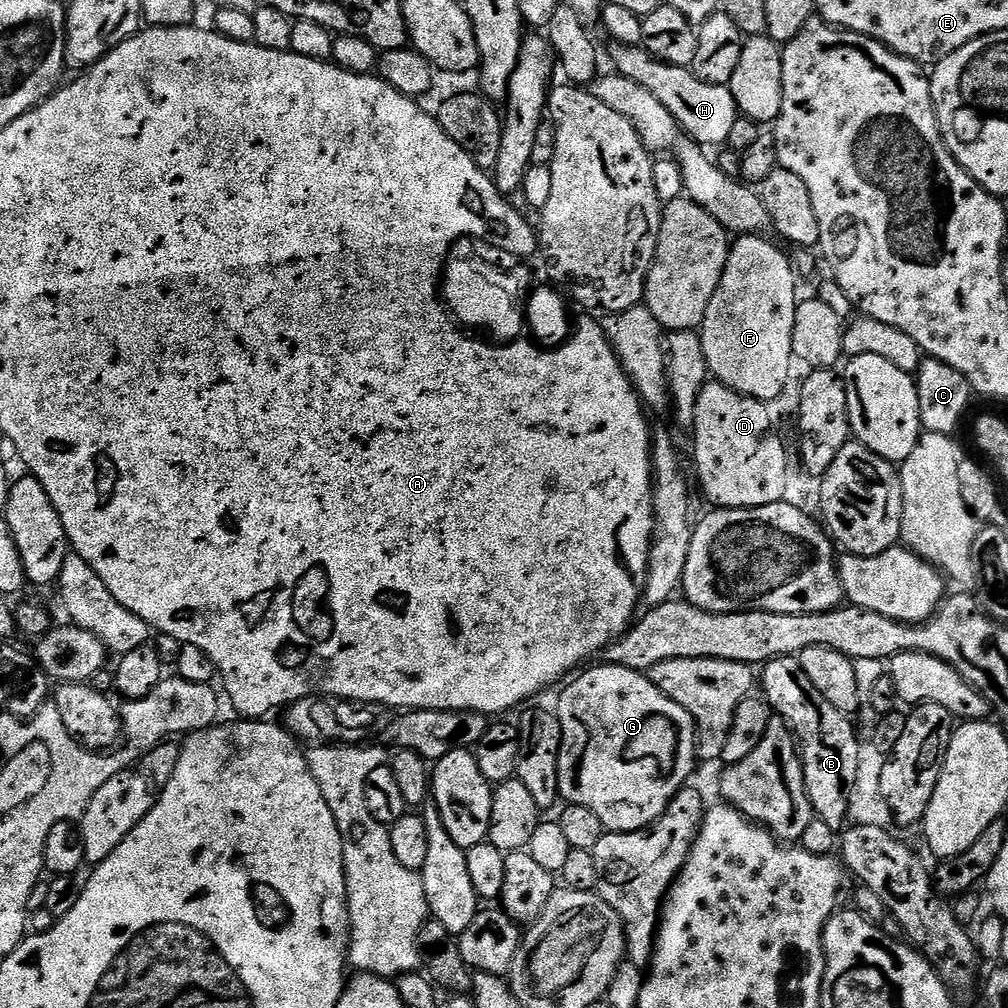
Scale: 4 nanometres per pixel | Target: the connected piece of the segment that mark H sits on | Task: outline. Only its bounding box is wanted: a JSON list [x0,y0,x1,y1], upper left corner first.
[612,43,738,146]

